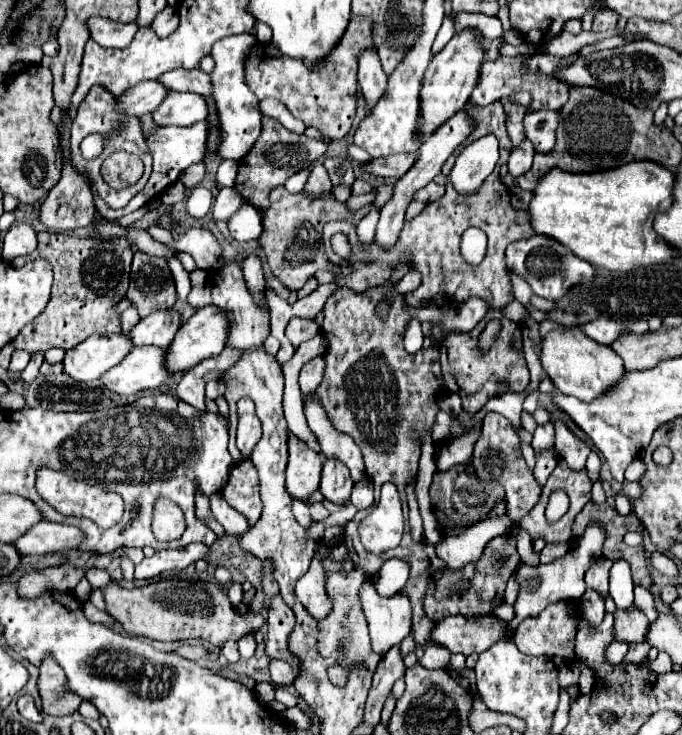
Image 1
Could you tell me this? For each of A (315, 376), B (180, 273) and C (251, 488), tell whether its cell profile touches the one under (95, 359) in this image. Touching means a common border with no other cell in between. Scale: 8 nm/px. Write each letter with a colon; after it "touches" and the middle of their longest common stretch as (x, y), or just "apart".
A: apart
B: apart
C: apart

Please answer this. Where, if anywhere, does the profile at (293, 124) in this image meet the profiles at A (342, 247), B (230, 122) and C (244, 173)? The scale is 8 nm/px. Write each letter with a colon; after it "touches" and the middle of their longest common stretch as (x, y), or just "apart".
A: apart
B: touches (259, 108)
C: touches (283, 124)

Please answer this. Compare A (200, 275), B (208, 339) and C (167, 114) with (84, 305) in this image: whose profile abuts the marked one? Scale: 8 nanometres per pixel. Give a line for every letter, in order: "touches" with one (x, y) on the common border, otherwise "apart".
A: apart
B: apart
C: apart

